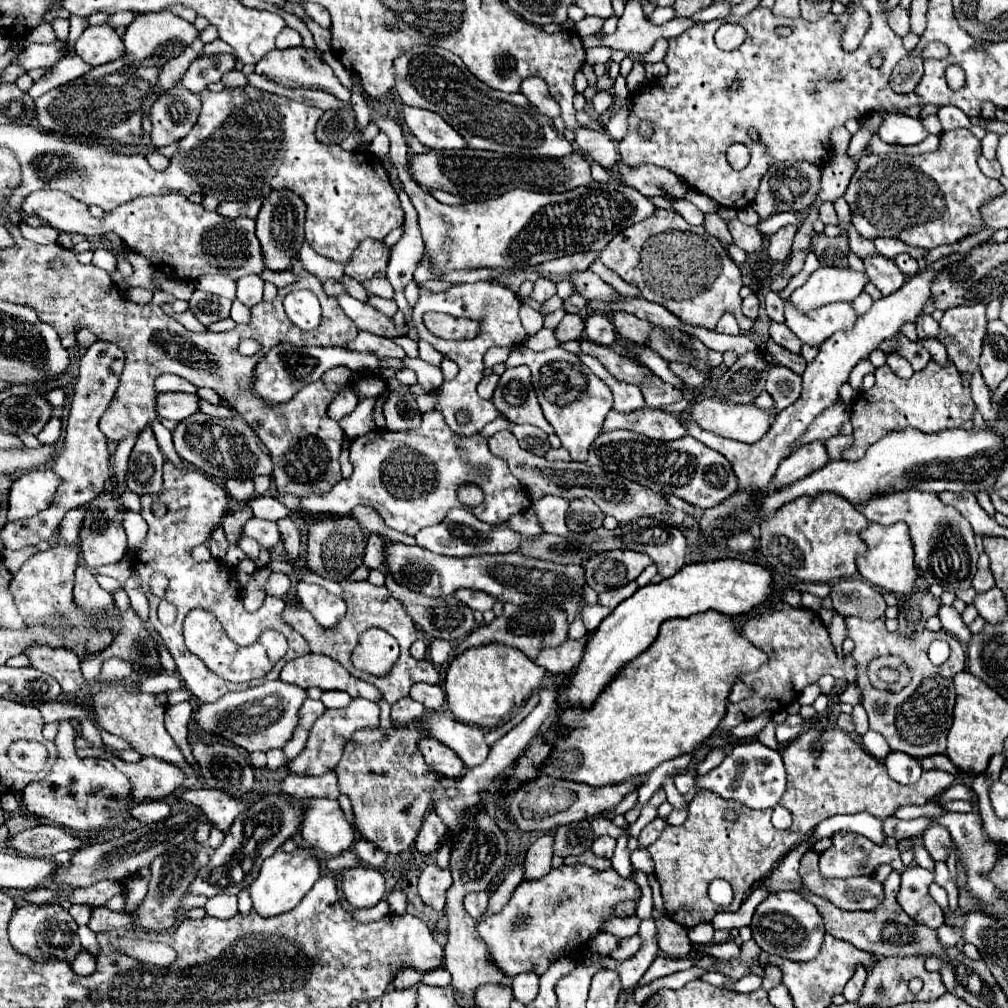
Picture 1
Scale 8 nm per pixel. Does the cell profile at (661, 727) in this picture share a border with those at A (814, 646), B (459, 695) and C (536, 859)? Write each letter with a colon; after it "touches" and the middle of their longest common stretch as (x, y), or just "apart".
A: touches (757, 647)
B: apart
C: apart

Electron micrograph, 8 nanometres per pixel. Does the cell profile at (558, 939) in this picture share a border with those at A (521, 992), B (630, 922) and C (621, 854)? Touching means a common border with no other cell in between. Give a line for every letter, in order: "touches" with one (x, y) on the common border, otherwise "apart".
A: touches (526, 972)
B: touches (607, 921)
C: touches (619, 873)

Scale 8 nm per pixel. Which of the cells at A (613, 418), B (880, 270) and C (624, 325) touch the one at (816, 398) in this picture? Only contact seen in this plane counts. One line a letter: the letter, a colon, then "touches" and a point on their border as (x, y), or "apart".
A: touches (685, 427)
B: touches (896, 290)
C: touches (639, 343)

